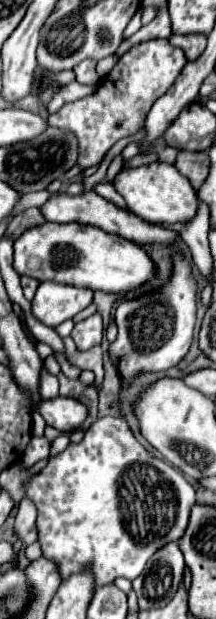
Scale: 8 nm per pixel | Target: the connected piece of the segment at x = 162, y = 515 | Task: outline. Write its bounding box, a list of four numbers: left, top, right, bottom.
[25,416,195,592]

